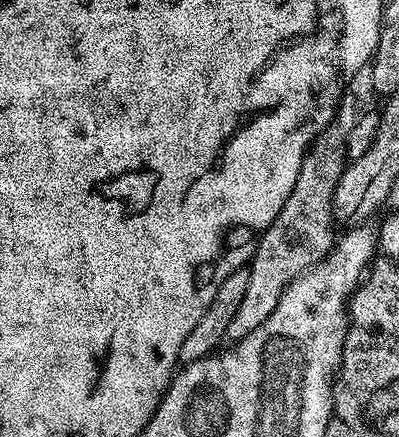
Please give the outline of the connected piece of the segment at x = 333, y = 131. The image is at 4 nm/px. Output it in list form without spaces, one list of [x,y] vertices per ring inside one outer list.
[[[351,92],[344,93],[340,97],[339,107],[335,109],[333,120],[329,120],[329,124],[325,124],[325,128],[311,141],[307,154],[301,160],[301,172],[297,172],[297,184],[293,184],[293,192],[289,192],[289,198],[285,200],[281,212],[277,212],[273,224],[269,224],[267,231],[259,236],[255,255],[247,270],[249,284],[227,329],[228,339],[238,340],[249,336],[253,328],[261,328],[261,324],[269,320],[273,308],[277,308],[277,300],[281,300],[291,282],[331,253],[334,189],[348,163],[346,136],[360,117],[361,111],[354,96]]]

